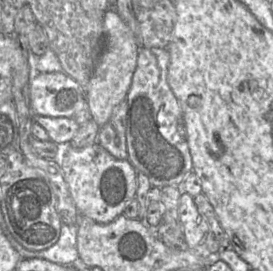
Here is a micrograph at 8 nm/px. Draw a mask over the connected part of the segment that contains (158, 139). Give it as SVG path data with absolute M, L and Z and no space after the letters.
M163 48L138 49L136 68L125 98L127 106L126 144L128 160L138 171L146 175L152 187L178 187L193 171L193 162L188 144L188 132L184 115L168 83L169 53Z

